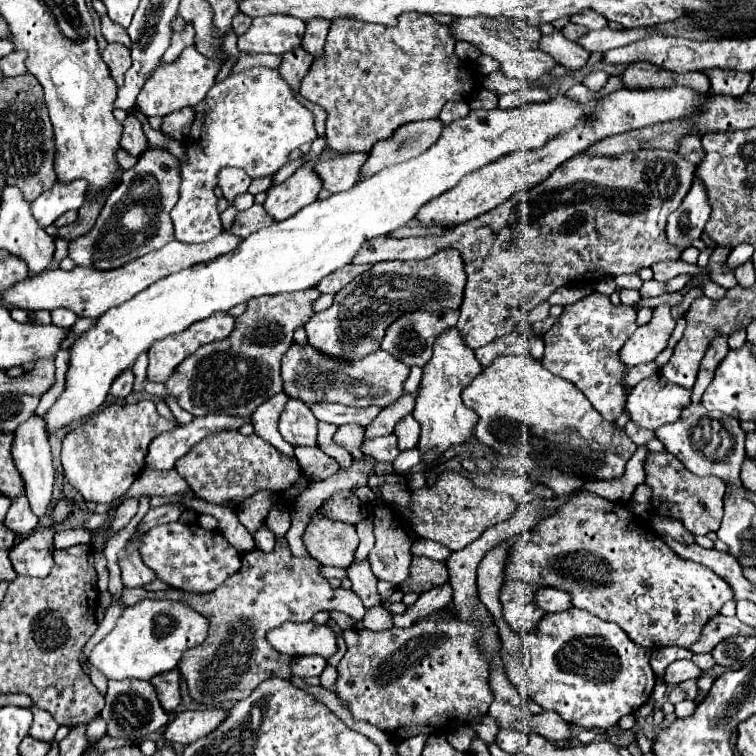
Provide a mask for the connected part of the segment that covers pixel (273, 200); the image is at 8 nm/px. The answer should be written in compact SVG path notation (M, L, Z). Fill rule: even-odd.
M317 159L307 161L285 183L279 183L267 191L263 207L273 219L283 221L317 199L323 183L315 173L315 161Z

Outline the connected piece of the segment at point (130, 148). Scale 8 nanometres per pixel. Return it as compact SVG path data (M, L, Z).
M135 107L135 113L127 115L127 119L123 121L123 135L121 135L121 147L135 157L139 157L147 147L147 137L143 133L137 113L139 113L139 109Z

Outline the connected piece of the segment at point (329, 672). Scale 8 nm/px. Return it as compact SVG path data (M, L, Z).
M327 664L326 668L320 675L320 684L322 687L334 692L334 683L337 679L337 670L336 668Z

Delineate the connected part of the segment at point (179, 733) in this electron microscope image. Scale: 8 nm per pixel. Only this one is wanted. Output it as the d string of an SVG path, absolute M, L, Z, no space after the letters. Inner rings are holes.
M207 709L207 711L183 711L179 713L165 729L165 739L169 743L195 743L197 739L203 739L223 719L227 719L229 711L227 709Z

